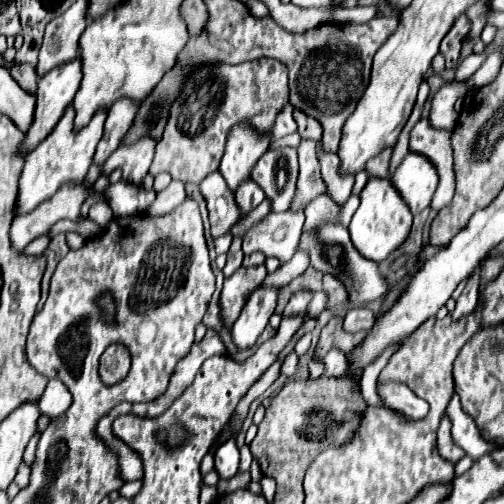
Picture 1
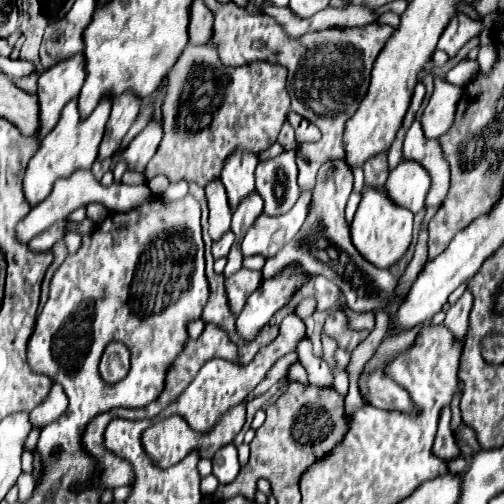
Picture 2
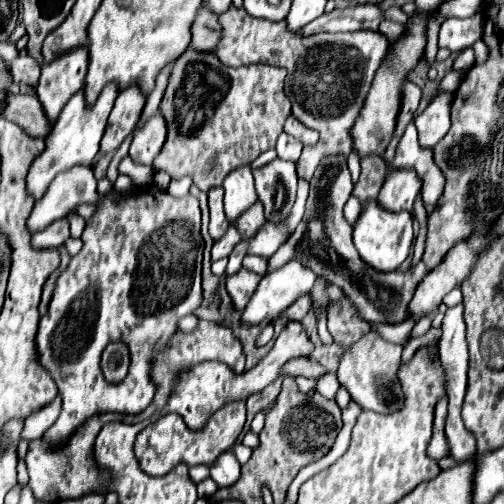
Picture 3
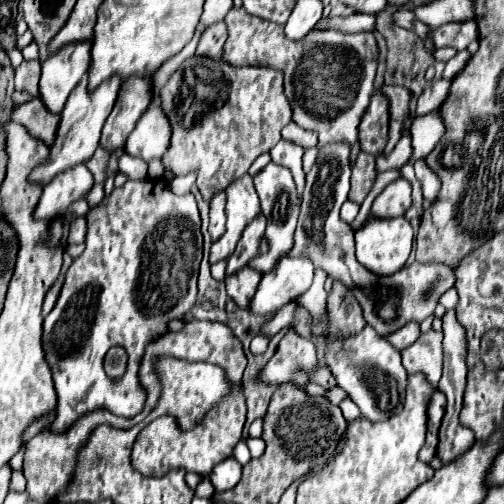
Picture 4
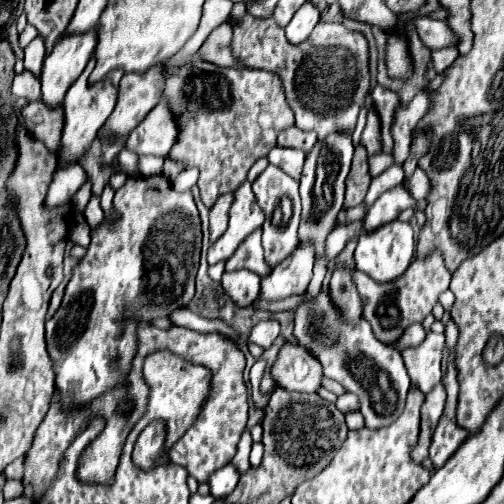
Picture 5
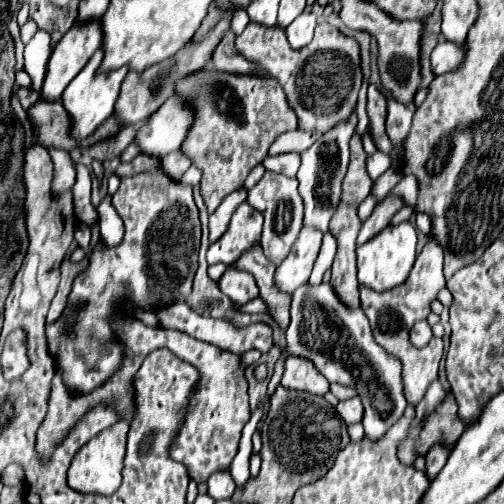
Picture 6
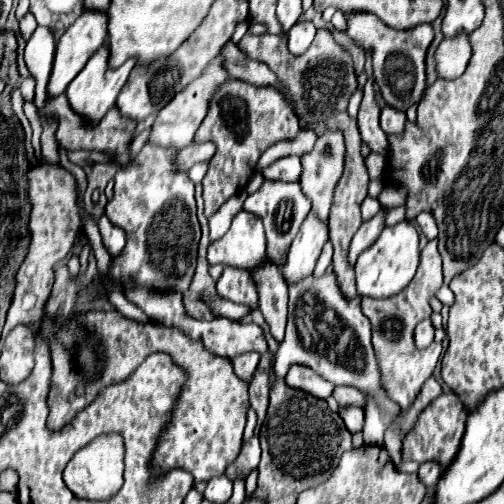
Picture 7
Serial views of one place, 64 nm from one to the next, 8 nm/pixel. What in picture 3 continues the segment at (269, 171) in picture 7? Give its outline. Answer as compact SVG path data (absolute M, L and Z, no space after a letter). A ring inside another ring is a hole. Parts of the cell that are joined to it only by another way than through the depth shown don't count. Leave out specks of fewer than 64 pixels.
M282 132L278 138L278 144L276 144L276 150L278 150L278 158L298 162L300 152L302 152L302 144L296 138L292 138L290 134ZM298 180L297 197L290 216L282 222L266 220L266 224L262 228L258 228L258 232L249 239L248 254L258 254L264 258L270 258L286 242L290 232L296 230L296 226L302 222L309 195L308 183L305 180Z

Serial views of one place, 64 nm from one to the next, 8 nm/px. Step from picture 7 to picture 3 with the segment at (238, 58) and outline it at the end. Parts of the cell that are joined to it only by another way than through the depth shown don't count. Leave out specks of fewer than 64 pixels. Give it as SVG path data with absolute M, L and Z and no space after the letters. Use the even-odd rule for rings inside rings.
M200 8L198 16L192 24L192 42L190 46L196 50L210 50L214 52L220 40L220 24L216 14L210 8Z

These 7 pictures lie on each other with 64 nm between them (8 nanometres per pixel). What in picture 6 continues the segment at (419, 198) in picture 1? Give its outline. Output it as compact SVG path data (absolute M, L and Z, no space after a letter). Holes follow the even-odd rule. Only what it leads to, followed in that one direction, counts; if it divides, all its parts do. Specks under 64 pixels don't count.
M388 194L384 200L380 200L374 208L374 212L370 214L370 218L366 222L362 222L362 230L358 234L358 244L364 244L366 240L370 240L374 234L378 234L380 230L384 230L392 216L404 206L404 200L400 196Z

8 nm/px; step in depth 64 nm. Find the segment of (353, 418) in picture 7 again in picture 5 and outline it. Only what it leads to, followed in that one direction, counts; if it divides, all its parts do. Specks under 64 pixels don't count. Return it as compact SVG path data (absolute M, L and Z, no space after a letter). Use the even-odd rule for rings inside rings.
M342 394L338 400L336 400L336 406L342 410L342 412L348 412L348 410L356 410L358 408L358 400L356 400L356 396L352 396L352 394Z

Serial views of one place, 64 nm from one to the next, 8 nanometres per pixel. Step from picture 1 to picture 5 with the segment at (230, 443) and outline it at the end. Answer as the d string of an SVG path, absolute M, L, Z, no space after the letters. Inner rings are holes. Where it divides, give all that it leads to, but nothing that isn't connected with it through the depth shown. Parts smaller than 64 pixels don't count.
M226 464L222 468L218 468L216 472L212 472L208 484L210 484L210 494L214 498L224 498L228 496L228 492L232 492L232 488L236 488L240 480L240 472L236 470L234 464Z

